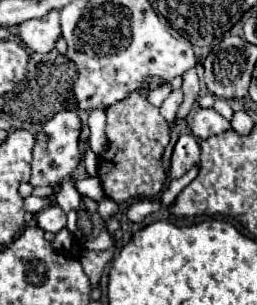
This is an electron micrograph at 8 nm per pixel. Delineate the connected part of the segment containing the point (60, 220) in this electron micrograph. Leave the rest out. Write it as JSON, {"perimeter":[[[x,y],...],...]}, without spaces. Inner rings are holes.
{"perimeter":[[[46,206],[42,212],[36,214],[38,228],[44,232],[58,234],[62,228],[66,228],[66,214],[58,206]]]}

